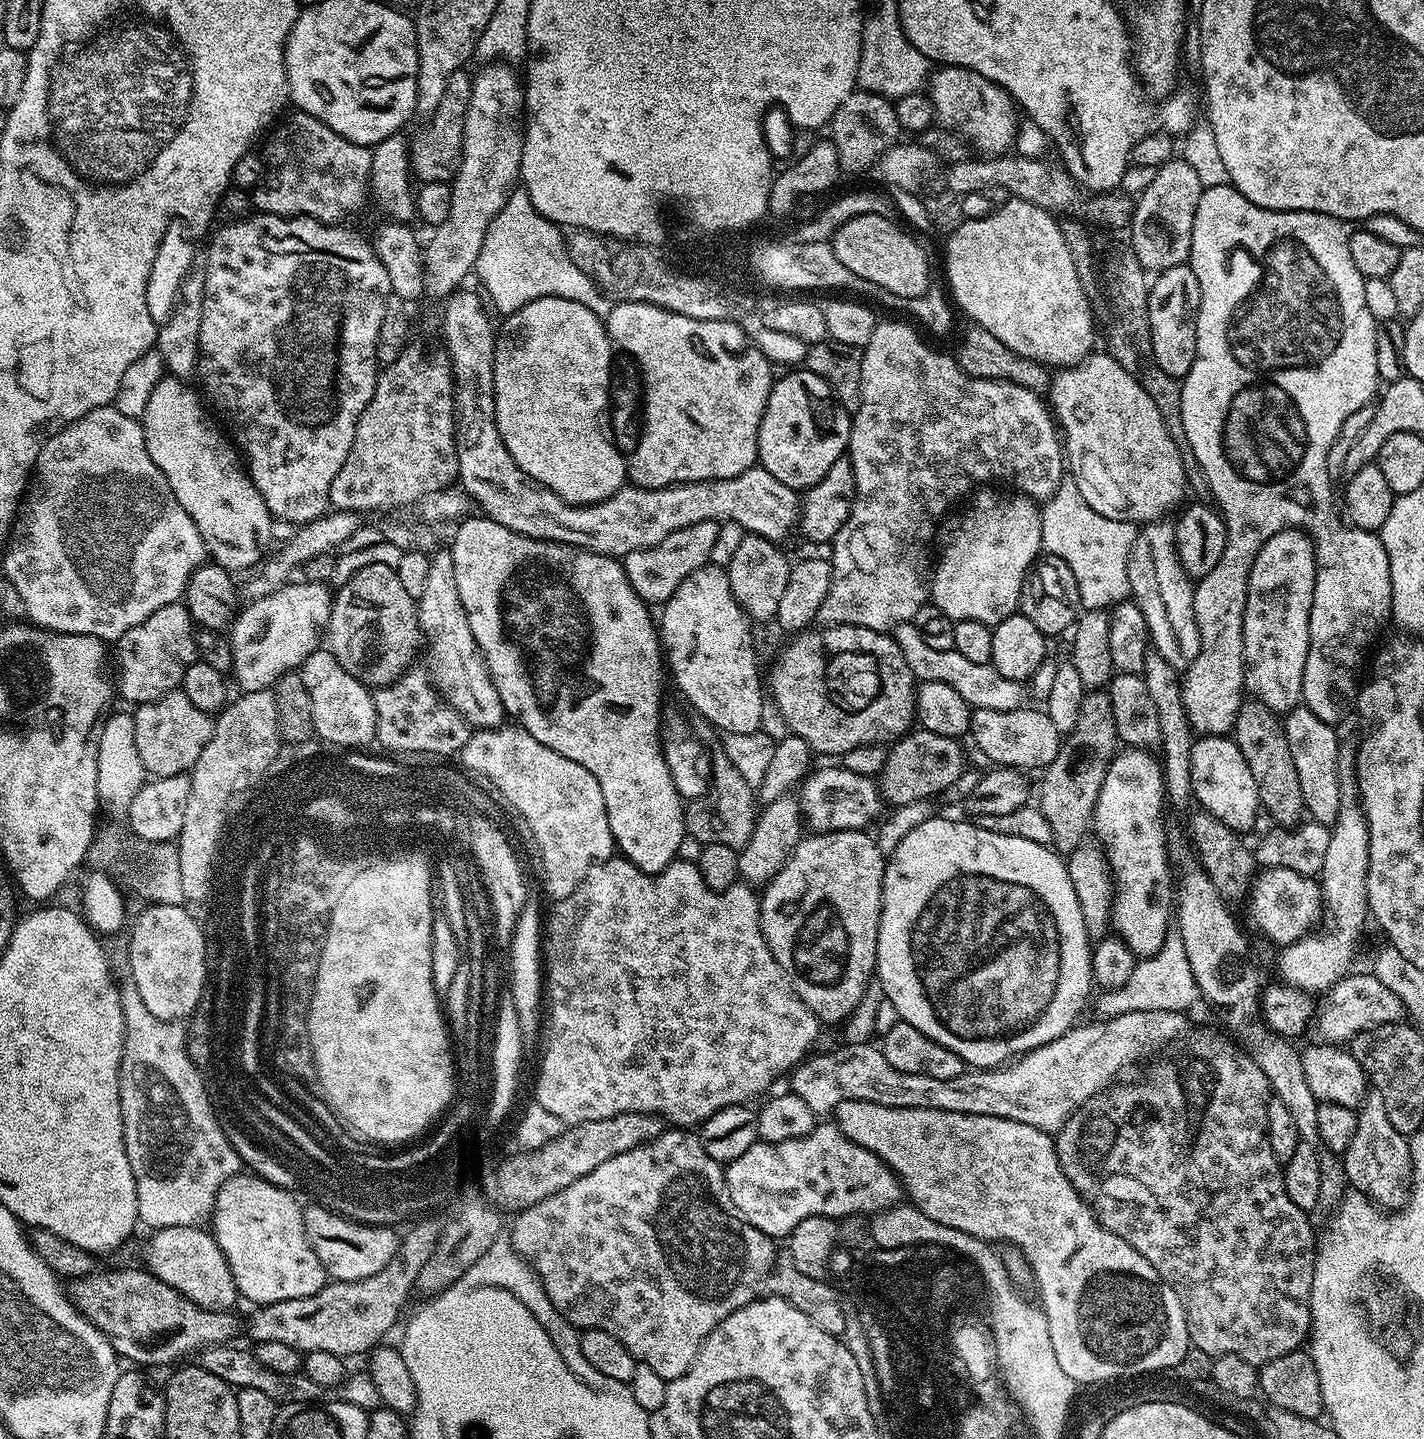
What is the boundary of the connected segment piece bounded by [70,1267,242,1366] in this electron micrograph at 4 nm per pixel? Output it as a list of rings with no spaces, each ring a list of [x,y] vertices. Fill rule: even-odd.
[[[128,1268],[125,1272],[97,1270],[70,1284],[72,1303],[86,1319],[98,1326],[98,1330],[102,1330],[117,1357],[133,1360],[136,1366],[175,1365],[180,1362],[175,1360],[191,1352],[196,1354],[211,1344],[227,1344],[237,1339],[236,1331],[239,1328],[241,1331],[242,1324],[232,1317],[231,1311],[208,1312],[190,1302],[190,1298],[178,1294],[174,1286],[166,1286],[166,1282],[140,1268]],[[155,1340],[160,1340],[160,1344],[152,1344]]]

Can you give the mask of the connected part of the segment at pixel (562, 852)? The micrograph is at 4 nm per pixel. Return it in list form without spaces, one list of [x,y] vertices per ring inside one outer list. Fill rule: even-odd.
[[[506,727],[473,731],[461,746],[458,760],[464,763],[462,768],[465,773],[489,780],[504,795],[505,802],[528,823],[528,828],[536,839],[536,848],[540,851],[540,864],[544,867],[544,888],[552,902],[559,902],[574,894],[576,887],[584,881],[595,864],[613,859],[614,841],[606,814],[606,802],[602,798],[602,786],[598,786],[598,778],[594,778],[594,774],[590,774],[586,766],[578,766],[578,762],[570,762],[570,758],[562,758],[562,754],[550,750],[550,746],[542,746],[538,738],[531,736],[522,727]],[[503,752],[504,772],[508,777],[500,776],[500,755]]]

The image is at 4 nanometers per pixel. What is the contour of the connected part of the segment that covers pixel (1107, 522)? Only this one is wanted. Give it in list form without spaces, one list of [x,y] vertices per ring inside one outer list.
[[[1070,479],[1060,481],[1058,490],[1047,497],[1040,513],[1042,548],[1047,555],[1062,558],[1078,582],[1080,607],[1111,609],[1129,599],[1132,587],[1128,573],[1130,550],[1136,541],[1137,525],[1125,520],[1106,518],[1098,510],[1086,506],[1086,498],[1078,494],[1078,486]]]

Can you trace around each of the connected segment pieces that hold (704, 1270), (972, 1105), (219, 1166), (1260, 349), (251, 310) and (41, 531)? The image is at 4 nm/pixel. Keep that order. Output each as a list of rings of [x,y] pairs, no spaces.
[[[666,1130],[656,1140],[638,1146],[634,1150],[626,1150],[626,1154],[618,1154],[618,1158],[610,1158],[610,1162],[602,1162],[602,1166],[590,1170],[578,1182],[570,1182],[566,1190],[558,1190],[558,1194],[550,1194],[542,1202],[525,1208],[515,1217],[512,1224],[510,1243],[513,1250],[527,1262],[539,1276],[550,1302],[559,1310],[561,1316],[569,1320],[573,1328],[601,1328],[606,1334],[614,1334],[626,1350],[630,1350],[633,1358],[641,1364],[650,1366],[654,1374],[664,1381],[670,1381],[686,1374],[700,1352],[700,1345],[734,1310],[746,1306],[761,1295],[767,1285],[768,1277],[772,1275],[777,1263],[776,1248],[773,1237],[762,1234],[746,1218],[738,1215],[731,1203],[730,1186],[724,1177],[725,1165],[720,1164],[702,1146],[699,1135],[692,1130]]]
[[[1134,1010],[1134,1014],[1118,1014],[1118,1018],[1096,1022],[1100,1024],[1080,1022],[1066,1034],[1054,1038],[1054,1042],[1023,1053],[1007,1066],[966,1070],[958,1074],[958,1078],[945,1080],[930,1078],[930,1074],[906,1074],[906,1070],[890,1066],[883,1051],[877,1045],[875,1048],[875,1043],[845,1043],[842,1048],[822,1056],[813,1055],[801,1063],[791,1073],[790,1090],[817,1114],[832,1114],[842,1102],[861,1100],[891,1108],[950,1110],[954,1114],[1010,1118],[1055,1134],[1085,1101],[1117,1079],[1114,1066],[1118,1054],[1127,1054],[1147,1042],[1160,1042],[1173,1037],[1172,1034],[1186,1031],[1188,1022],[1185,1018],[1184,1012]]]
[[[131,986],[125,987],[120,994],[122,1010],[124,1011],[124,1049],[122,1050],[122,1062],[120,1063],[120,1105],[122,1106],[122,1126],[124,1127],[124,1141],[126,1142],[126,1158],[130,1162],[130,1170],[134,1174],[136,1193],[138,1194],[138,1220],[148,1230],[158,1228],[169,1228],[170,1226],[200,1226],[212,1215],[212,1207],[216,1201],[216,1195],[220,1187],[232,1176],[239,1176],[242,1172],[242,1161],[239,1154],[235,1152],[234,1146],[222,1132],[218,1124],[218,1118],[211,1104],[205,1104],[207,1092],[201,1092],[199,1080],[192,1071],[191,1064],[185,1060],[183,1048],[181,1047],[180,1030],[170,1026],[168,1020],[159,1020],[146,1010],[142,998],[138,998],[138,990]]]
[[[1231,183],[1205,188],[1198,198],[1198,210],[1194,214],[1194,234],[1190,242],[1190,254],[1187,258],[1188,267],[1194,270],[1194,278],[1198,278],[1200,287],[1200,305],[1196,319],[1196,361],[1190,366],[1187,376],[1183,377],[1182,390],[1182,426],[1186,430],[1187,451],[1192,451],[1198,467],[1204,471],[1208,479],[1208,488],[1212,491],[1211,499],[1226,526],[1226,550],[1222,550],[1222,558],[1218,558],[1214,570],[1200,580],[1195,581],[1194,622],[1198,622],[1198,638],[1200,653],[1182,676],[1181,702],[1185,714],[1191,724],[1193,733],[1205,736],[1222,736],[1233,731],[1239,708],[1246,700],[1244,683],[1244,648],[1243,618],[1246,610],[1247,588],[1250,582],[1251,567],[1254,566],[1262,546],[1287,528],[1303,529],[1311,537],[1313,550],[1316,552],[1316,590],[1309,614],[1309,652],[1306,654],[1305,672],[1302,674],[1303,707],[1314,710],[1322,722],[1333,726],[1356,712],[1358,680],[1356,684],[1355,668],[1364,660],[1364,647],[1380,632],[1384,623],[1389,623],[1392,615],[1392,587],[1390,586],[1390,558],[1386,558],[1386,546],[1382,546],[1379,535],[1361,528],[1353,528],[1351,523],[1342,519],[1338,511],[1338,500],[1332,497],[1334,482],[1328,476],[1326,454],[1330,454],[1330,446],[1334,446],[1334,438],[1338,438],[1338,430],[1342,430],[1342,422],[1354,414],[1354,410],[1362,410],[1373,403],[1382,381],[1378,374],[1378,353],[1374,350],[1376,325],[1378,321],[1370,314],[1366,306],[1364,294],[1365,278],[1358,274],[1358,266],[1354,266],[1354,258],[1350,258],[1350,228],[1347,223],[1334,218],[1325,212],[1279,212],[1273,208],[1263,208],[1250,202]]]
[[[253,214],[237,224],[217,227],[216,237],[212,240],[212,252],[210,251],[210,283],[202,306],[198,380],[204,383],[203,391],[206,396],[208,391],[213,406],[224,411],[224,416],[228,419],[227,431],[235,447],[242,453],[248,477],[252,479],[258,494],[262,494],[270,514],[277,521],[285,520],[291,526],[309,524],[311,520],[316,520],[329,511],[330,486],[338,470],[342,470],[346,454],[350,454],[358,418],[362,418],[362,410],[366,410],[374,394],[378,375],[376,339],[382,326],[386,302],[392,295],[390,274],[386,274],[382,262],[376,257],[369,237],[364,237],[360,232],[340,232],[340,227],[339,223],[323,224],[309,216]]]
[[[115,406],[94,409],[89,416],[76,420],[75,423],[50,437],[44,444],[35,460],[32,475],[29,476],[29,483],[25,489],[25,496],[12,522],[12,529],[3,552],[5,581],[12,584],[21,598],[24,598],[27,617],[31,623],[49,632],[98,637],[106,644],[120,640],[126,630],[141,625],[162,606],[177,603],[183,597],[190,574],[194,574],[194,570],[206,560],[202,534],[198,534],[198,526],[194,526],[190,514],[182,510],[166,476],[158,470],[158,466],[154,466],[146,450],[143,423],[134,418],[126,418],[126,414],[122,414]]]

